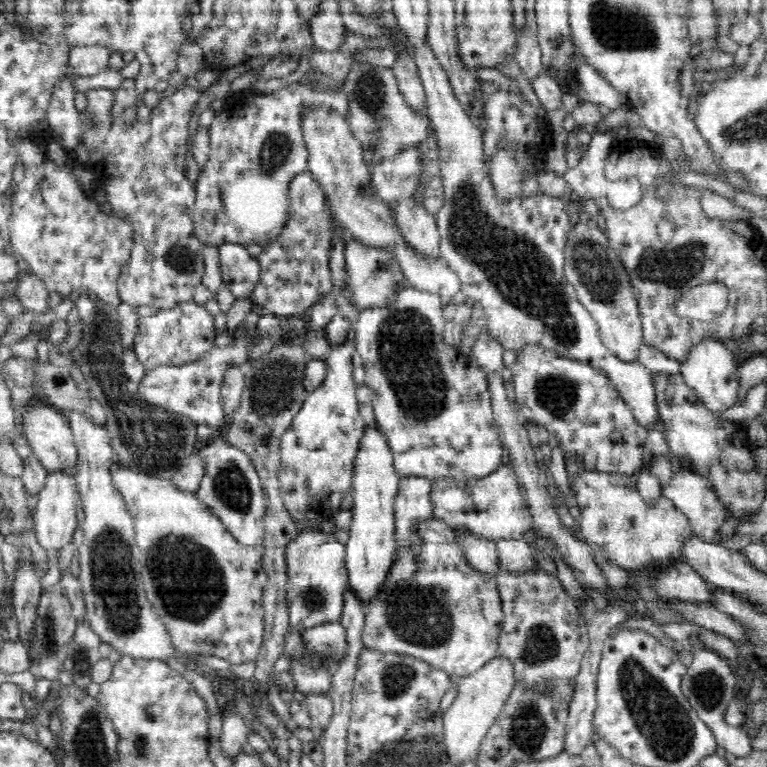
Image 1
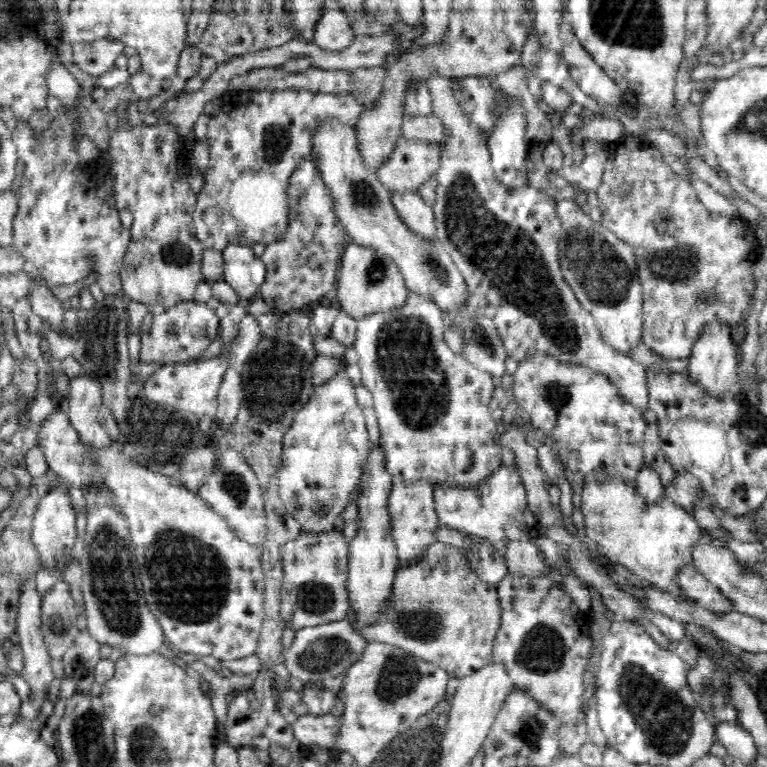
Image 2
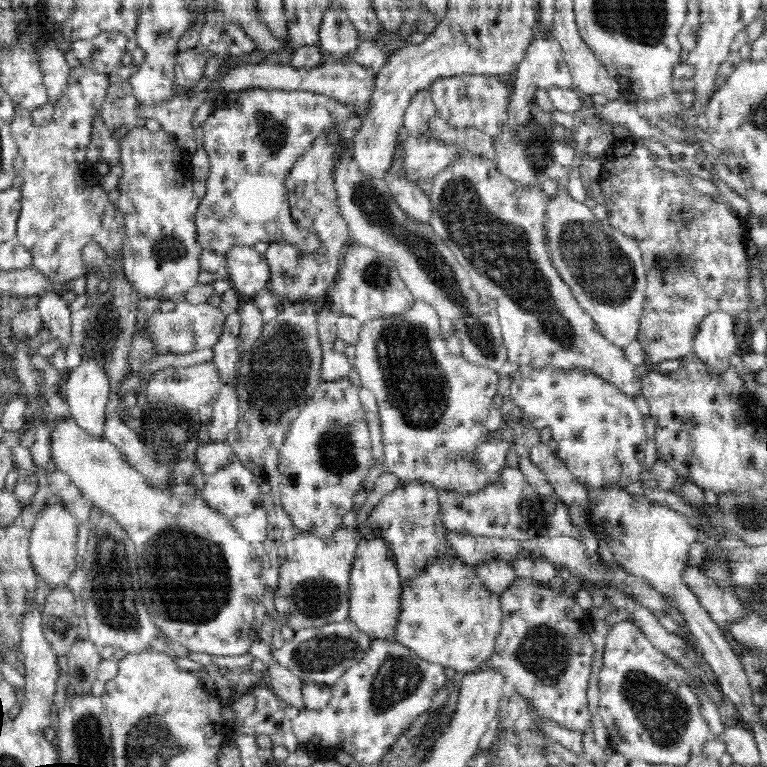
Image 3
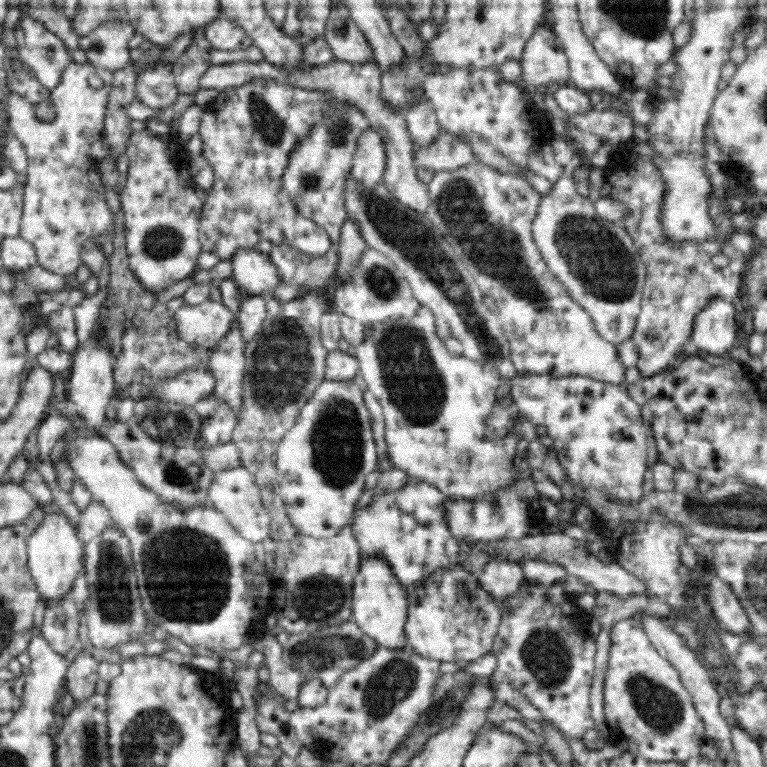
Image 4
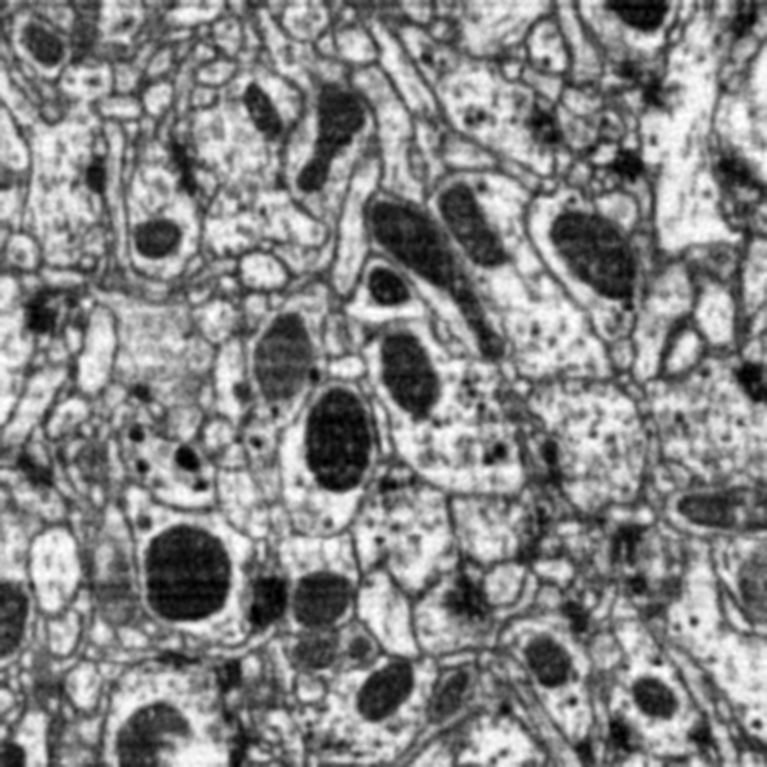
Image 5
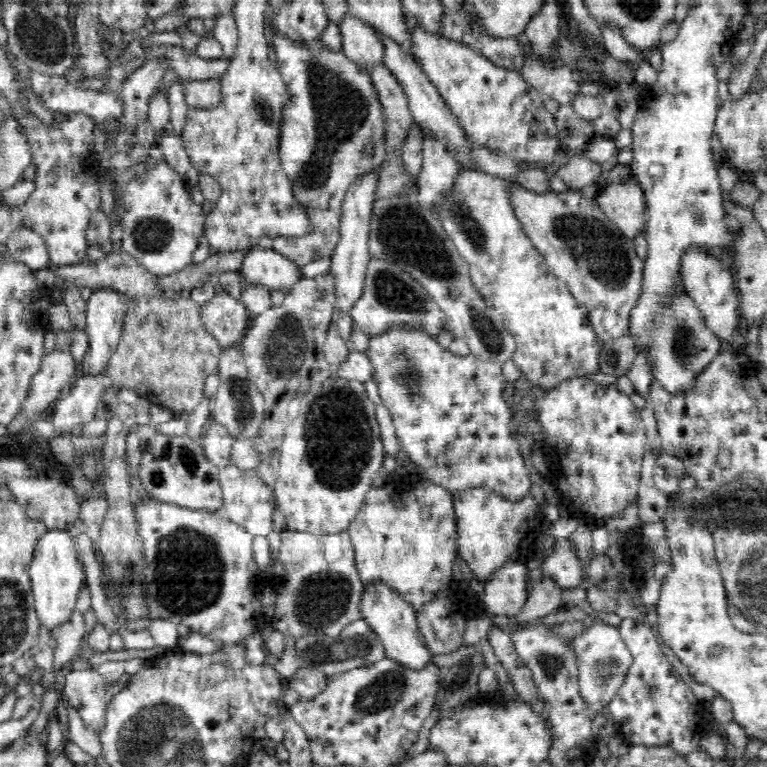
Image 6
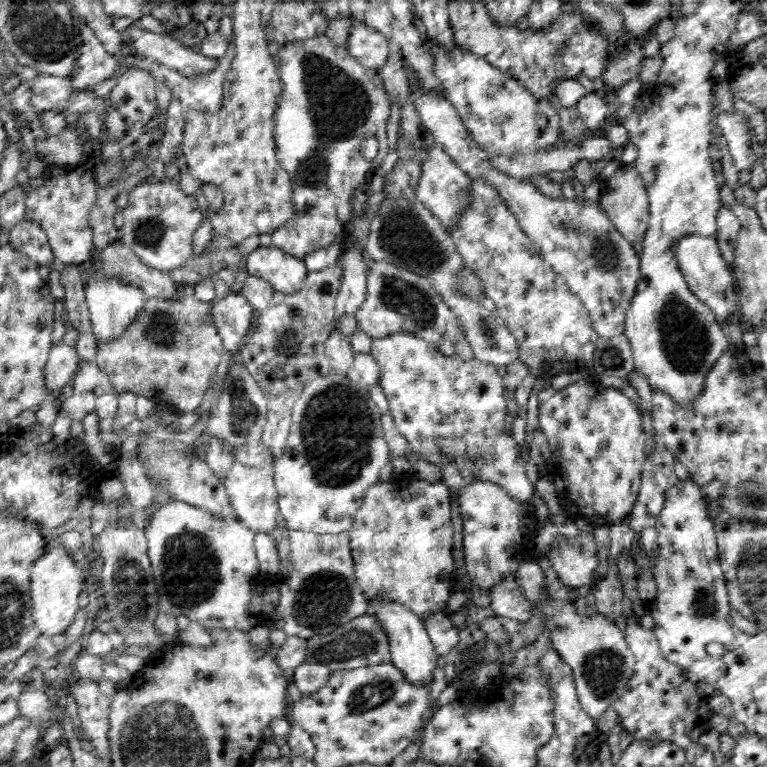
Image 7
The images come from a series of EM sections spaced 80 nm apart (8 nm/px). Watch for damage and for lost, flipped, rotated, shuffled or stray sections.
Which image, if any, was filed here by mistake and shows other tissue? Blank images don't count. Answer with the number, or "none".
none

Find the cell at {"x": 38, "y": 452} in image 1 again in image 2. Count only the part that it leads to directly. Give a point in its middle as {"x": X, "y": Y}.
{"x": 206, "y": 586}

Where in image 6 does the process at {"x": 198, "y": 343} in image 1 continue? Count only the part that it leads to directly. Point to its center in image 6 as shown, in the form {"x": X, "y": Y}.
{"x": 226, "y": 318}

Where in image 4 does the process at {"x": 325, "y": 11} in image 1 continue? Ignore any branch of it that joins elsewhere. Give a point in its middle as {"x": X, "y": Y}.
{"x": 349, "y": 44}

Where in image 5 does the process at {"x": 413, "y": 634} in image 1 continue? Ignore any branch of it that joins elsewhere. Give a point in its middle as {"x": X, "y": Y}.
{"x": 451, "y": 616}

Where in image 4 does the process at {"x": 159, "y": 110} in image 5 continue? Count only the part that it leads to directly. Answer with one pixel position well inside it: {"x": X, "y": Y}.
{"x": 156, "y": 86}

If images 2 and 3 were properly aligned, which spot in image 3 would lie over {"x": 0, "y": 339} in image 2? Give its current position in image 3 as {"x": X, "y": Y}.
{"x": 0, "y": 339}

